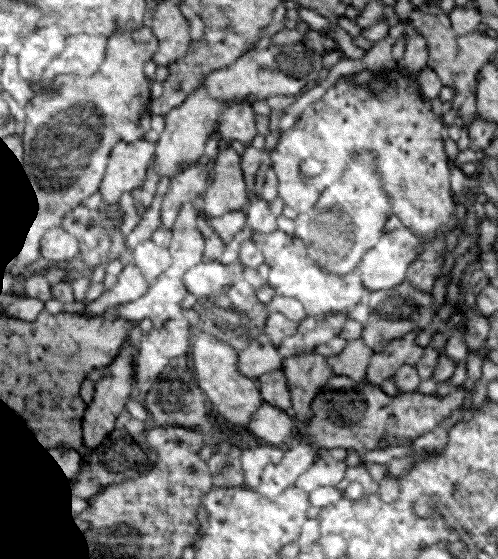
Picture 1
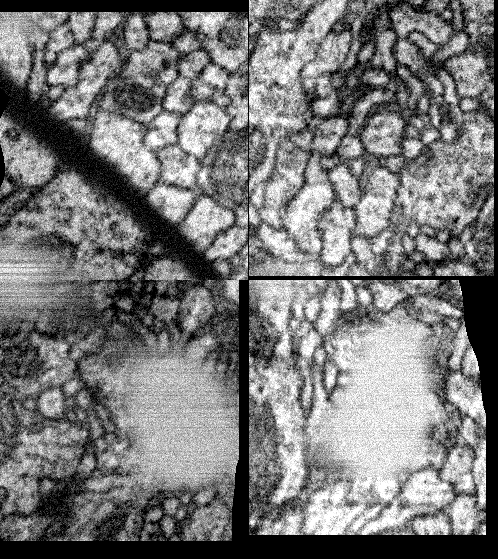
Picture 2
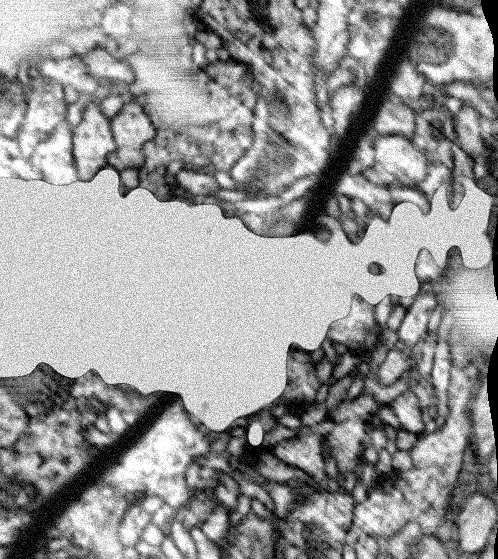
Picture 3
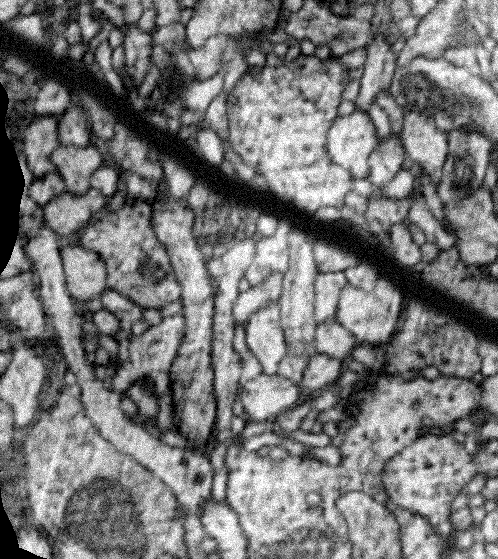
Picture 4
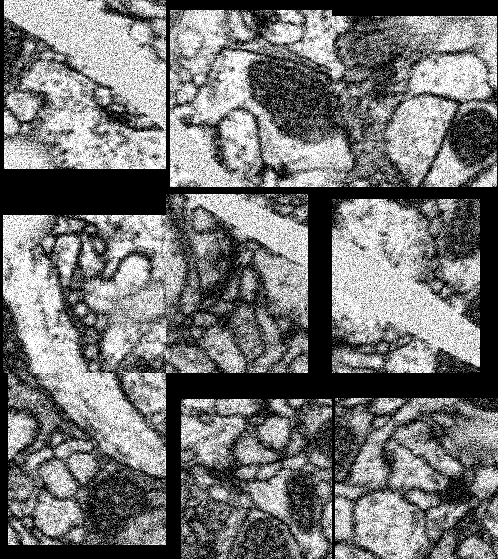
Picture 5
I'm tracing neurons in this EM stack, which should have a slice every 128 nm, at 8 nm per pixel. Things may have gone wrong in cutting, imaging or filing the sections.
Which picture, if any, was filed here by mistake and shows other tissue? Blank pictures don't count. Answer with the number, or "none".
5

